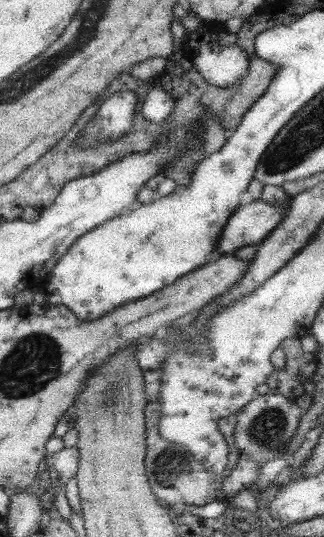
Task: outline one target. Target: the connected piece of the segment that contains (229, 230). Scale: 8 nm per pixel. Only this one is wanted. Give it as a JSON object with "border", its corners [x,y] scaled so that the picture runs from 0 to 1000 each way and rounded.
{"border":[[[898,365],[877,376],[830,380],[812,372],[759,371],[701,408],[676,438],[664,477],[716,471],[747,458],[790,456],[843,428],[889,393]]]}

